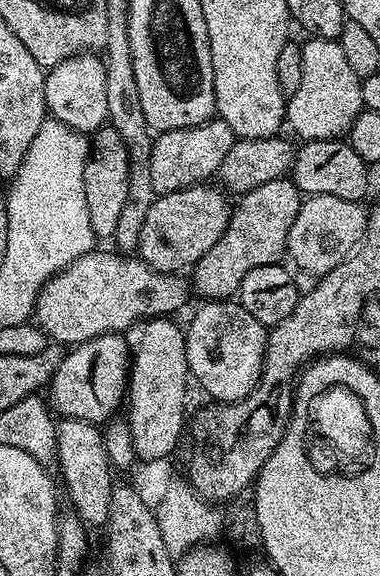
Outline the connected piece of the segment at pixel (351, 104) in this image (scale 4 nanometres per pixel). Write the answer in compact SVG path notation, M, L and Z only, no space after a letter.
M308 38L305 41L302 44L302 83L299 84L298 90L294 90L294 94L287 97L286 100L287 127L289 129L292 127L300 135L301 141L338 140L347 137L354 118L358 118L358 114L364 108L360 89L362 78L358 74L354 74L354 69L350 67L346 54L342 54L339 40Z

